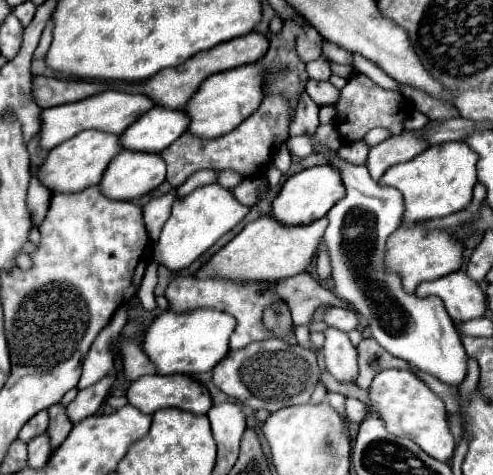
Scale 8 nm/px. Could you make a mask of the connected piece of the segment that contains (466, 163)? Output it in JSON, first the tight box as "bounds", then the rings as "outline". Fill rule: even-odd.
{"bounds":[381,142,477,222],"outline":[[[441,142],[431,146],[427,152],[415,156],[409,162],[391,166],[383,176],[381,184],[393,186],[403,194],[405,200],[405,222],[425,222],[431,218],[443,218],[469,206],[473,198],[473,188],[477,184],[475,164],[477,154],[467,142]]]}

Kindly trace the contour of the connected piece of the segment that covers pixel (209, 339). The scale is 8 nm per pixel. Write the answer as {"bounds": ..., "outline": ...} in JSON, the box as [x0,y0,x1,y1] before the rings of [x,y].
{"bounds":[141,310,235,374],"outline":[[[195,310],[191,314],[159,314],[143,334],[141,350],[157,366],[157,374],[201,374],[209,372],[229,352],[227,338],[235,330],[235,318],[217,310]]]}

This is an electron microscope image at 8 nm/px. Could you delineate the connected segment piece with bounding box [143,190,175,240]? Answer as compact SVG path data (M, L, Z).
M175 190L161 198L153 198L151 202L143 206L143 222L145 222L145 230L151 240L159 238L159 232L171 214L173 200L175 200Z

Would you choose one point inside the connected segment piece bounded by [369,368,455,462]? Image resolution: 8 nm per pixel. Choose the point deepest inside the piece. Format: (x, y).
(409, 409)

